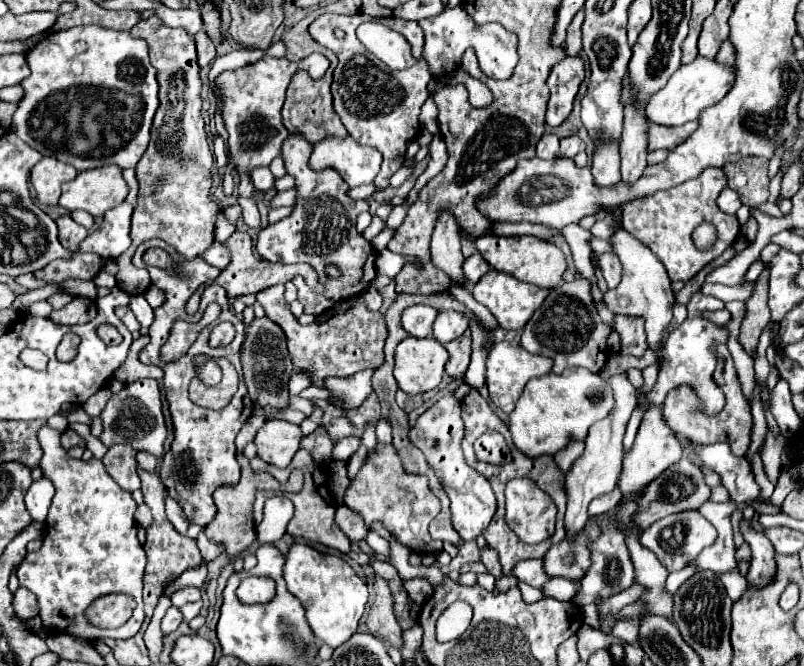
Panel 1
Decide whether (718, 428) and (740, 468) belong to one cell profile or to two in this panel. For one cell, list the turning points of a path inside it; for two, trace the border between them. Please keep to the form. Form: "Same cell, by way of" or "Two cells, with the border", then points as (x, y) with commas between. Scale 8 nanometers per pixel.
Two cells, with the border (690, 442), (697, 443), (701, 446), (708, 446), (716, 443), (728, 443), (734, 455), (737, 455), (738, 457), (745, 456)

